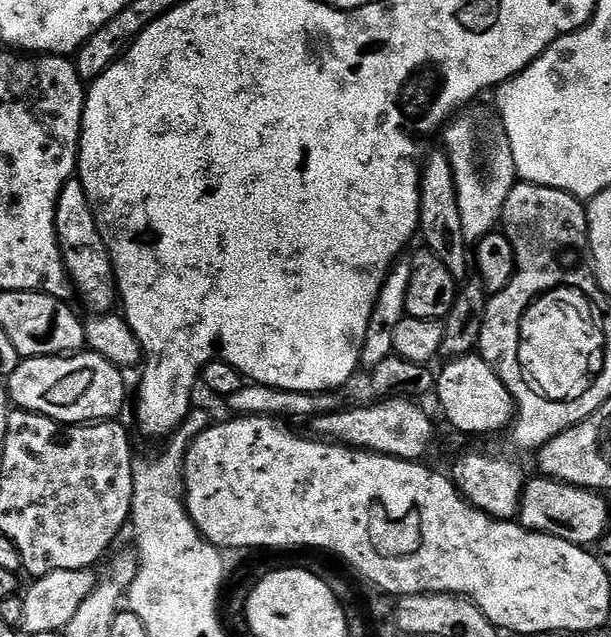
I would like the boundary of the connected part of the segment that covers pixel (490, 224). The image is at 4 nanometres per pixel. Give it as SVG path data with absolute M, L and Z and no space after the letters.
M468 107L455 114L443 130L443 148L450 159L458 191L462 235L466 235L469 243L481 241L501 224L506 199L510 199L510 191L518 184L514 155L503 123L495 112L483 113L476 108Z

